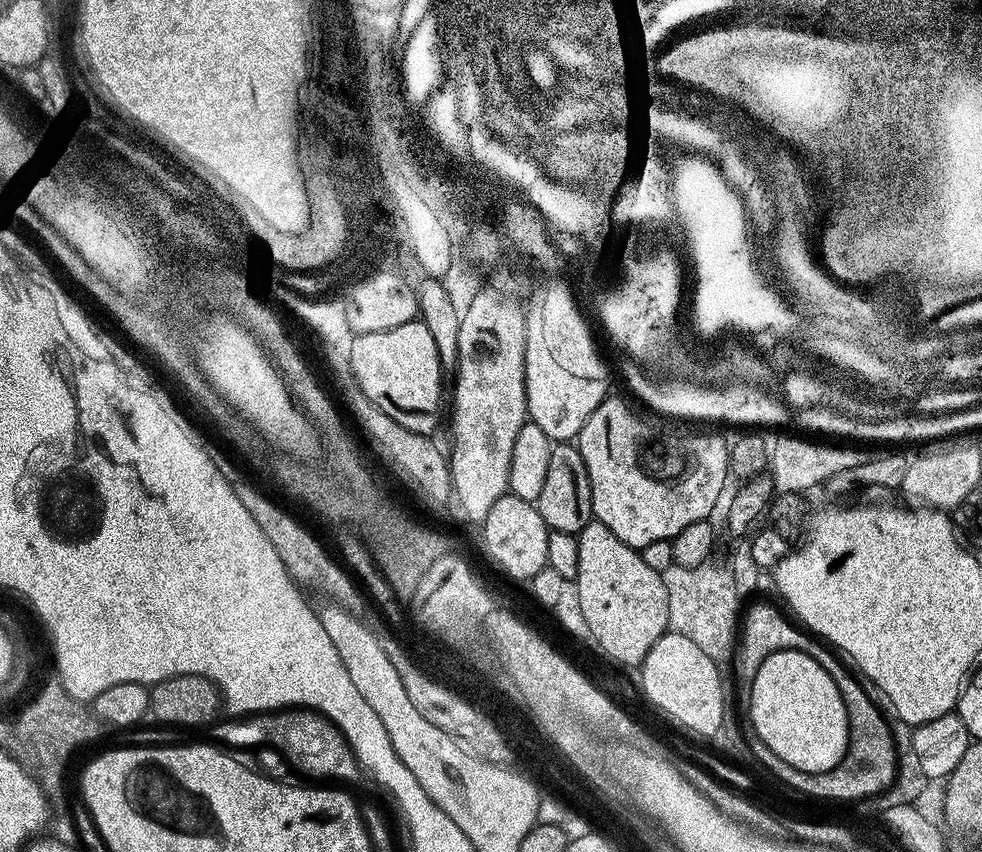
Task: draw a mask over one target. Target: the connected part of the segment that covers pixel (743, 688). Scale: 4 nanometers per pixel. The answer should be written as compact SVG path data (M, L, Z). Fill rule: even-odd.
M758 602L749 608L747 614L745 611L743 615L737 660L739 656L740 658L736 670L740 699L748 698L753 688L754 675L758 674L758 667L762 666L766 657L783 651L807 653L812 651L823 660L824 668L831 674L832 680L839 688L843 706L847 712L847 722L856 720L856 712L860 712L860 752L852 752L852 756L848 758L848 772L852 772L852 780L860 780L860 772L864 772L864 776L868 776L868 772L880 772L880 776L884 776L884 772L898 773L899 755L894 742L893 729L880 712L880 706L869 698L860 680L856 681L848 676L832 656L833 651L825 643L797 625L792 626L788 622L789 617L782 610L781 612L766 602ZM864 756L884 756L884 760L864 760ZM860 764L864 764L864 768L860 768Z

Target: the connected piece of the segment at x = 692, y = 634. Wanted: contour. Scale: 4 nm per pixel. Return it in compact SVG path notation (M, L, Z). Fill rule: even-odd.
M707 562L698 567L682 567L678 563L674 563L670 568L666 568L661 573L663 585L667 590L667 620L669 629L678 634L682 634L684 638L690 639L690 642L702 650L707 657L715 661L717 664L723 664L736 650L738 640L738 625L740 622L740 593L736 586L735 573L727 567L720 568L712 566L713 563Z

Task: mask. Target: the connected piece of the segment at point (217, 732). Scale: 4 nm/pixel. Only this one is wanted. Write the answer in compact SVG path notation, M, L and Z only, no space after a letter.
M296 706L291 710L272 710L267 714L252 714L244 719L248 720L228 720L225 724L217 723L211 729L213 730L211 739L221 740L221 742L216 741L221 745L233 744L236 748L252 748L255 744L268 743L270 747L277 748L298 771L305 772L308 776L317 776L320 779L317 781L320 782L356 780L362 776L360 763L356 761L350 742L344 737L338 725L328 719L323 712Z

